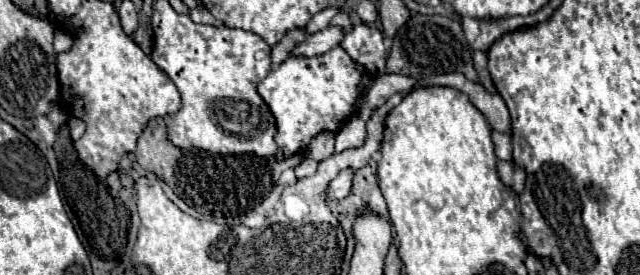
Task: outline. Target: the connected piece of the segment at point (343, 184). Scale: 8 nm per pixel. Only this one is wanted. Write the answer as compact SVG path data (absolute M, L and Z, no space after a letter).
M348 168L346 172L340 172L340 174L338 174L330 184L328 184L328 192L326 192L328 200L342 200L342 198L348 196L352 174L354 174L354 170Z

